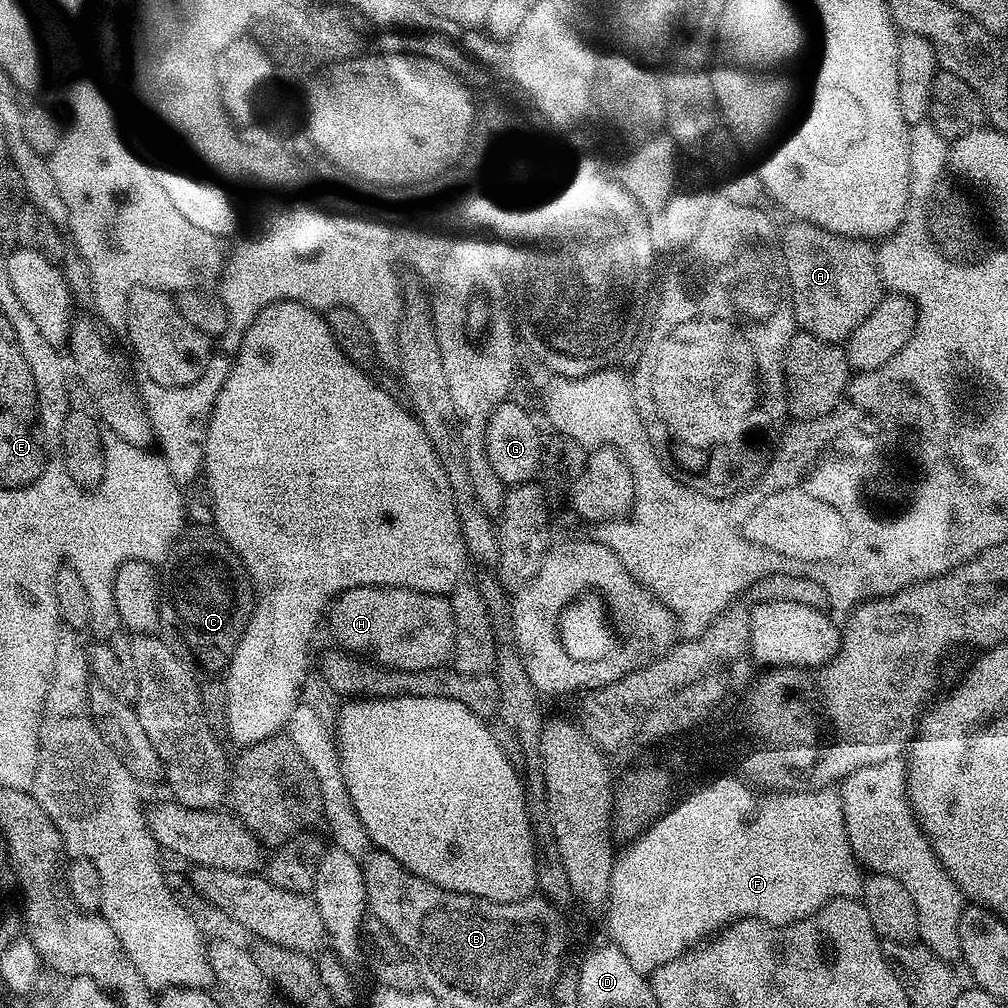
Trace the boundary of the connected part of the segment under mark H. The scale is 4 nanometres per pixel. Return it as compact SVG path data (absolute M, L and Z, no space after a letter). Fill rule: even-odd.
M351 588L332 601L326 612L326 624L332 627L332 636L337 640L339 647L349 654L361 654L360 652L372 652L377 665L393 670L430 670L449 663L452 648L456 644L456 627L454 626L454 610L452 601L447 595L434 592L415 592L412 588Z

